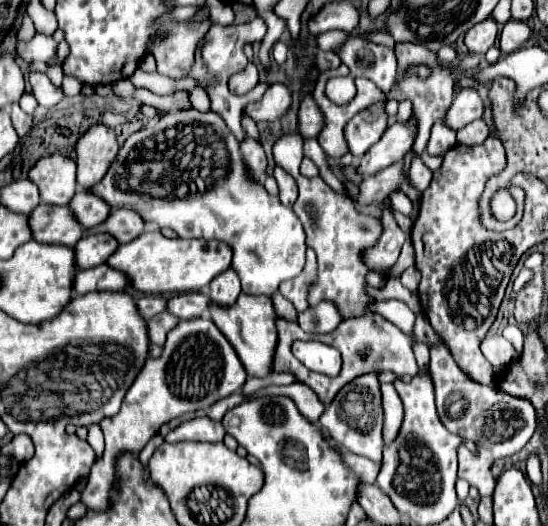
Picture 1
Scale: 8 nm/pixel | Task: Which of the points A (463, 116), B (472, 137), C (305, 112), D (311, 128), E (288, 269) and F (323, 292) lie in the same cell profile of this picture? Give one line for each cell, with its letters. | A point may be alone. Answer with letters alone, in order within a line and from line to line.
A
B
C D
E
F

